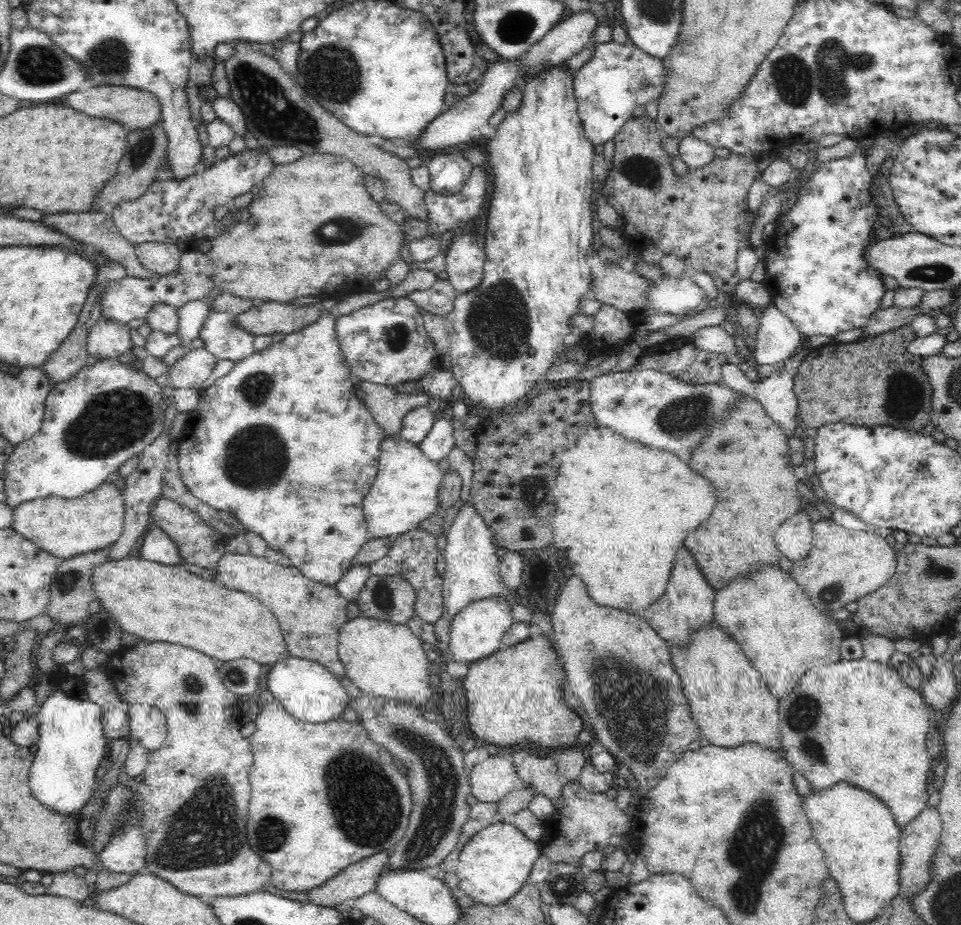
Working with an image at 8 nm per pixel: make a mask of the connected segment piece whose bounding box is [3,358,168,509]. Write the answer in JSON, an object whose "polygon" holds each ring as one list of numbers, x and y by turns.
{"polygon":[[104,358,98,359,90,365,84,365,78,371,74,372,70,378,66,378,64,382,58,382,52,385,48,392,44,404,44,420,42,421,40,430,24,442,17,444,13,453,8,457,7,463,3,470,6,471,4,479,3,492,6,494,5,503,12,509,22,502,30,502,36,498,60,497,70,500,84,496,87,492,99,488,102,484,107,483,107,478,113,472,116,472,124,462,134,455,140,455,146,446,150,446,160,434,164,431,164,422,166,415,164,410,168,405,168,401,162,398,162,387,156,383,156,379,150,378,144,371,139,371,130,366,123,364,118,359]]}

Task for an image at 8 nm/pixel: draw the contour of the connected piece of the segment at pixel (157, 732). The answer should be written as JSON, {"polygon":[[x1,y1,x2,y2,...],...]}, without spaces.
{"polygon":[[137,703,128,708,127,722,132,737,149,752,159,750,167,740,167,719,157,707]]}

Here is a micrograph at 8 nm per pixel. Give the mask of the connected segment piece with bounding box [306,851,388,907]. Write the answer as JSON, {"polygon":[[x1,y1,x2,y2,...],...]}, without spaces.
{"polygon":[[382,851,346,866,336,876,306,890,306,902,334,907,374,891,378,874,387,866,387,860,386,851]]}

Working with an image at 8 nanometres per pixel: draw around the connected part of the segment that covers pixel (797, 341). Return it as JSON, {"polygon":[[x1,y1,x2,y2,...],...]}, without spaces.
{"polygon":[[770,302,759,317,758,335,751,341,750,360,755,366,785,362,805,342,794,323]]}

